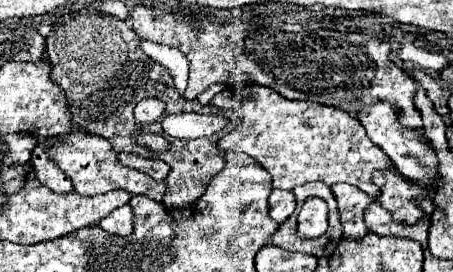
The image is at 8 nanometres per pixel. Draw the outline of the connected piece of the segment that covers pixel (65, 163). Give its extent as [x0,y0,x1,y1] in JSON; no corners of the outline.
[48,132,166,202]

